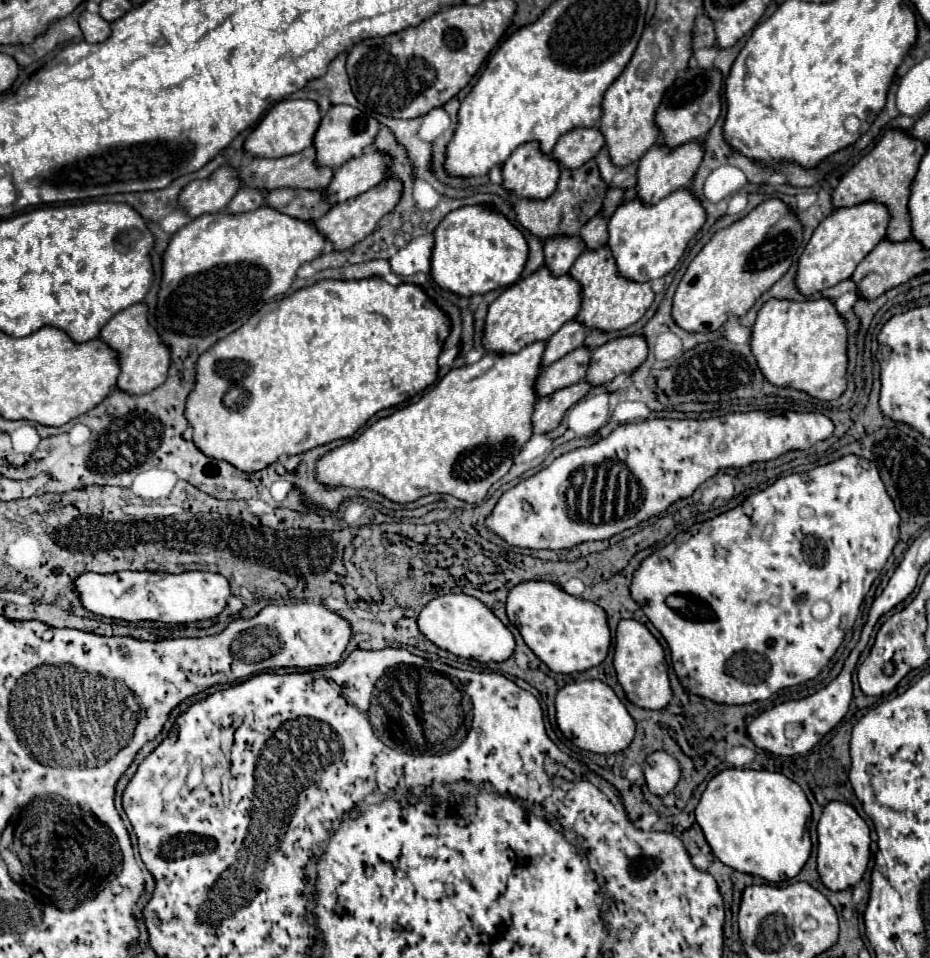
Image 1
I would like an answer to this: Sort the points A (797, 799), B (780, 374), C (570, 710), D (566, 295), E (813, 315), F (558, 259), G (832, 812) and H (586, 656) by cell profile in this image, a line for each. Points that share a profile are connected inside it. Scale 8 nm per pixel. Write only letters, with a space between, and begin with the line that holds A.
A
B E
C
D
F
G
H

